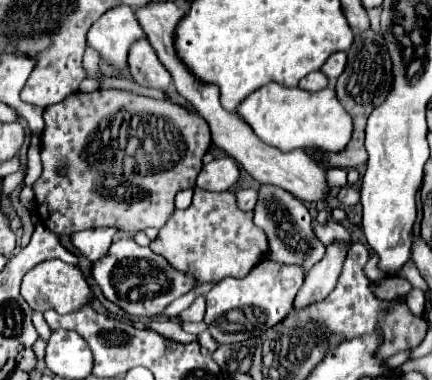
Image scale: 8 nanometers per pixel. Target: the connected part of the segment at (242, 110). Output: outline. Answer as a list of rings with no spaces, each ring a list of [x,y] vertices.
[[[267,84],[265,88],[259,88],[247,96],[237,112],[263,142],[285,152],[295,148],[341,152],[353,134],[353,118],[339,104],[333,86],[327,86],[319,92],[307,92],[301,88],[281,88],[279,84]]]

